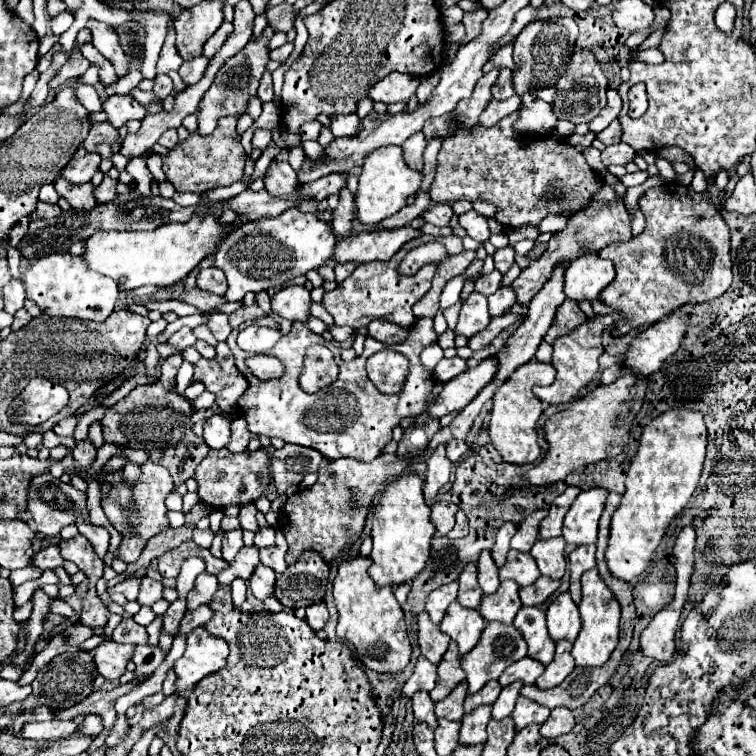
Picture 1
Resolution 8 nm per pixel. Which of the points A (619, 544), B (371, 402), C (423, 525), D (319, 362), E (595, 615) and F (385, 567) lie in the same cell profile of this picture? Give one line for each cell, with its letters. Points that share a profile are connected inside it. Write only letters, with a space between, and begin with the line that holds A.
A
B
C F
D
E

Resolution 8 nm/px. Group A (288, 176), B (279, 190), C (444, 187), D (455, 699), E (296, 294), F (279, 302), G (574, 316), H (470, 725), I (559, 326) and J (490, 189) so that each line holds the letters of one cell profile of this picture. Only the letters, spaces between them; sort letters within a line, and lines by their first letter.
A B
C J
D
E F
G I
H

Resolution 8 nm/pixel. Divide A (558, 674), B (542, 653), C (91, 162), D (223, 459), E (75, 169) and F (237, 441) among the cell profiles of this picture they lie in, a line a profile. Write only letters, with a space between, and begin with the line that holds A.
A
B
C E
D
F

